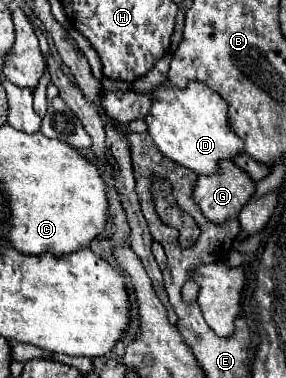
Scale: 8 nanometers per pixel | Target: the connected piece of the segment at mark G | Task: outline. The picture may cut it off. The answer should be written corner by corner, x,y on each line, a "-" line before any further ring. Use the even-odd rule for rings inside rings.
221,162
221,172
199,176
193,198
209,222
223,224
239,212
255,192
255,182
233,162

